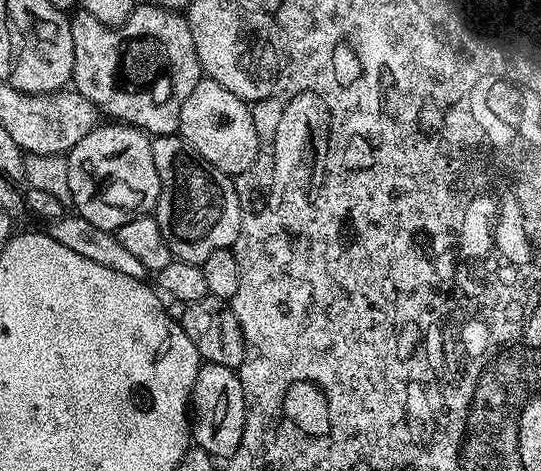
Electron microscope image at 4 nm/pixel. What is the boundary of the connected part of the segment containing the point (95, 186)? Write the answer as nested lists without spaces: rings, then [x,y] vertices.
[[[115,121],[107,123],[107,127],[99,125],[88,131],[70,151],[67,152],[67,185],[68,198],[77,206],[76,214],[95,225],[101,231],[116,232],[128,219],[142,213],[149,213],[157,206],[157,198],[161,192],[159,173],[153,160],[153,144],[150,136],[138,127],[120,125]]]

